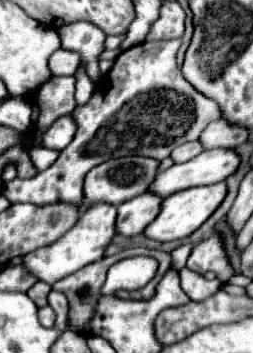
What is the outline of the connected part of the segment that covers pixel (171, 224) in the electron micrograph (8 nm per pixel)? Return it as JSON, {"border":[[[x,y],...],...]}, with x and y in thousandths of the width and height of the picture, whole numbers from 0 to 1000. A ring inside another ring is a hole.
{"border":[[[846,518],[846,524],[814,524],[814,530],[727,535],[727,541],[704,541],[672,558],[656,558],[625,620],[609,620],[609,632],[593,632],[593,643],[577,643],[569,666],[593,666],[593,677],[609,677],[609,683],[696,683],[696,677],[727,677],[727,671],[759,666],[870,586],[893,547],[901,547],[893,518]]]}

